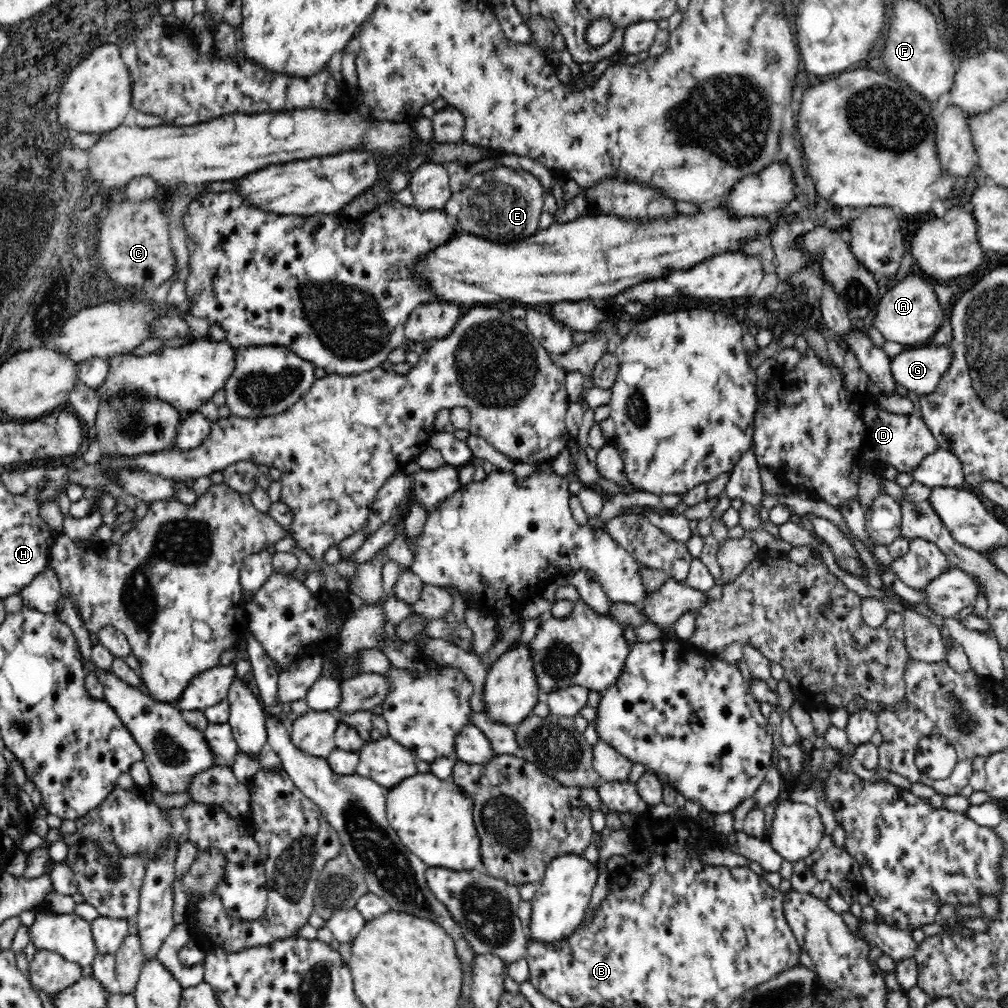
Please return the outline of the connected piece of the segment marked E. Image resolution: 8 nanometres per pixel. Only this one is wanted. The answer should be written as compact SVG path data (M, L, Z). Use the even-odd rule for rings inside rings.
M498 166L489 172L473 177L468 187L461 190L460 226L467 232L485 240L510 244L534 235L542 216L542 182L523 169L513 170Z

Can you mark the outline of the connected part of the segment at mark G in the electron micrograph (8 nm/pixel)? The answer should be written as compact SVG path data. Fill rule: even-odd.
M945 345L905 347L890 359L891 375L898 386L917 397L933 394L941 374L949 367L950 351Z

